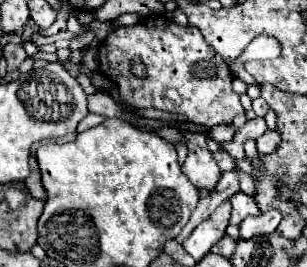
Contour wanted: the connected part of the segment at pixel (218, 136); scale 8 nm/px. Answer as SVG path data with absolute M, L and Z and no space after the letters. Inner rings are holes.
M218 125L212 127L209 131L209 135L216 142L229 142L235 135L235 128L231 125Z

